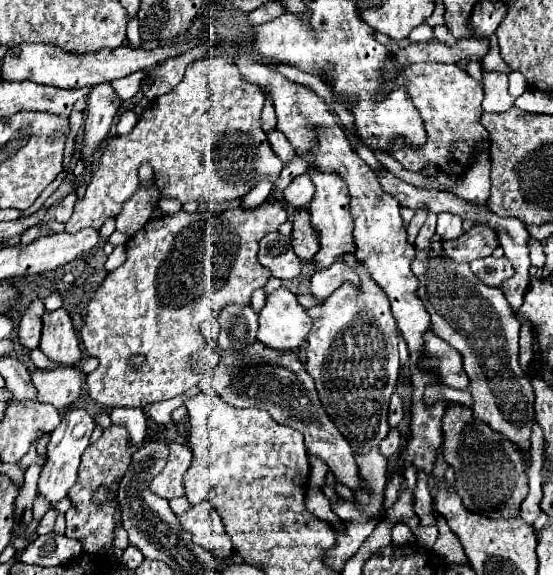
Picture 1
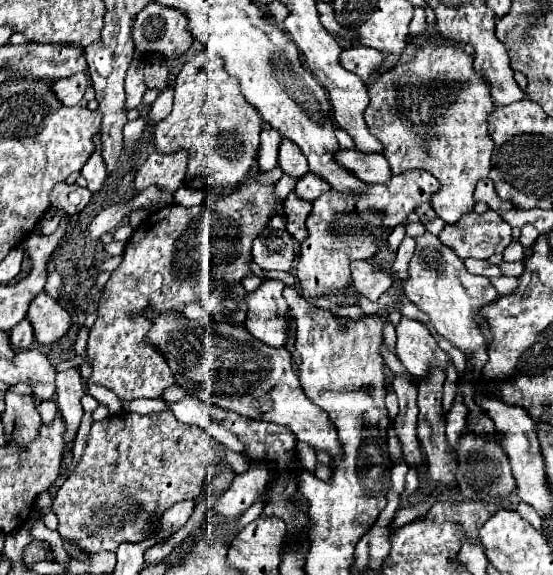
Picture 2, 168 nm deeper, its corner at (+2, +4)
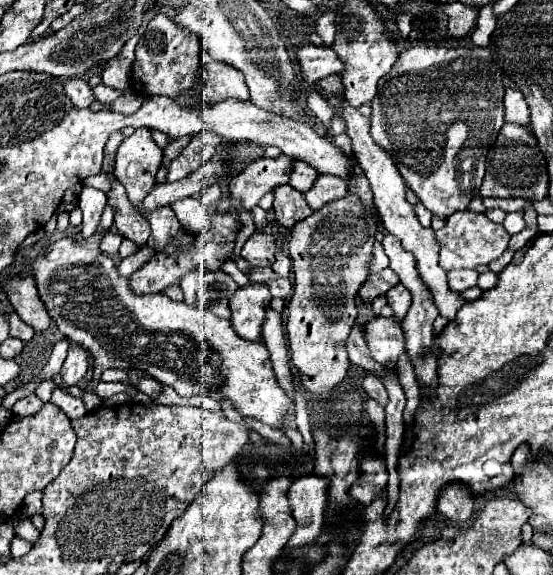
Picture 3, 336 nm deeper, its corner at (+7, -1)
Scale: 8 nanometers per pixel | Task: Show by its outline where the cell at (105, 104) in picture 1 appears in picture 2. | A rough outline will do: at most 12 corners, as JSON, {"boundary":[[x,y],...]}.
{"boundary":[[101,140],[81,170],[87,188],[95,194],[105,186],[107,170],[101,158]]}

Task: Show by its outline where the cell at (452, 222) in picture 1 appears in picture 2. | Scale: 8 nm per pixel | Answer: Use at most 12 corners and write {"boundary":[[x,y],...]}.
{"boundary":[[419,44],[369,88],[393,174],[447,224],[489,176],[495,104],[473,56]]}

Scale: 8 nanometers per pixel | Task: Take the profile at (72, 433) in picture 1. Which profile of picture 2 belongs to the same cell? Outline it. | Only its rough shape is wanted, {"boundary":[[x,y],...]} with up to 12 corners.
{"boundary":[[79,368],[57,372],[57,404],[71,444],[83,416]]}

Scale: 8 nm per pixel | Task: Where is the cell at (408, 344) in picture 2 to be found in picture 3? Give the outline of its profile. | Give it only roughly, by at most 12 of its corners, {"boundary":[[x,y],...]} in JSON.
{"boundary":[[396,317],[366,323],[372,359],[398,369],[404,329]]}

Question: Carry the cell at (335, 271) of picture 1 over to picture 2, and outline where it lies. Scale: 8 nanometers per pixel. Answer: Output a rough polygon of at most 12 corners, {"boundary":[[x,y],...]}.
{"boundary":[[353,262],[353,290],[377,300],[393,284],[385,270]]}

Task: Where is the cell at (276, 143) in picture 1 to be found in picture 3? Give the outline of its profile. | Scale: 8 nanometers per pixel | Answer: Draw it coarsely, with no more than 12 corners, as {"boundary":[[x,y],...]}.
{"boundary":[[294,161],[290,185],[296,191],[308,191],[318,171]]}

